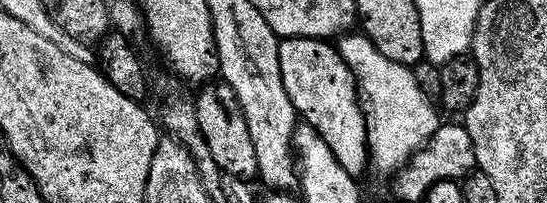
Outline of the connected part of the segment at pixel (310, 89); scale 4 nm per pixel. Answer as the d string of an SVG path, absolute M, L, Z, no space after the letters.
M286 36L278 42L277 49L281 80L291 97L292 107L319 133L339 165L349 175L361 176L369 165L368 131L356 79L349 67L336 48L321 39Z

